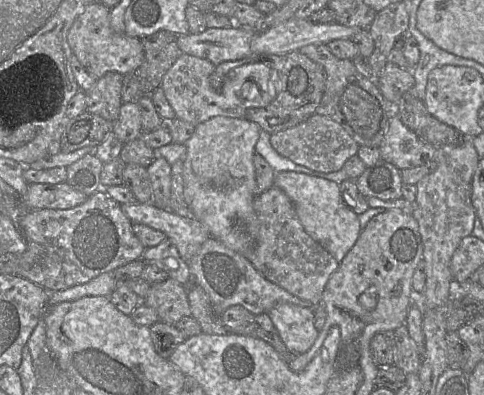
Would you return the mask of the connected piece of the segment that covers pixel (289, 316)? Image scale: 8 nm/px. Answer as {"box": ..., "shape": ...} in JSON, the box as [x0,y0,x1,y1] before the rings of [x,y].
{"box":[267,303,319,356],"shape":[[[280,303],[267,314],[291,356],[307,352],[316,341],[319,331],[314,325],[312,309]]]}

